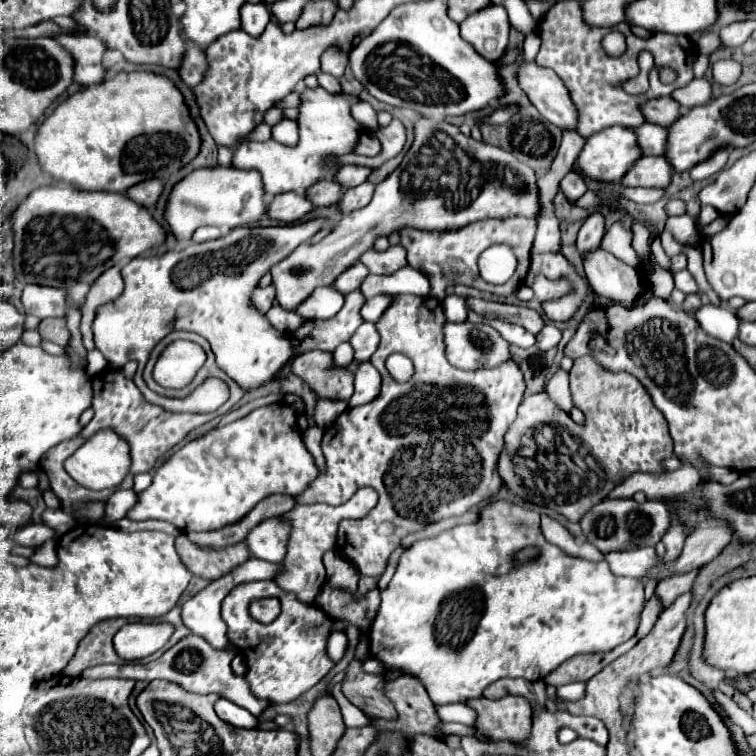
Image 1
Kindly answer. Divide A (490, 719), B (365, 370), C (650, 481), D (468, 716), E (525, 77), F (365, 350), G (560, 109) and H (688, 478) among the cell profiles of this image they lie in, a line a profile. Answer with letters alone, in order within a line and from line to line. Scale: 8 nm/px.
A
B
C H
D
E G
F

